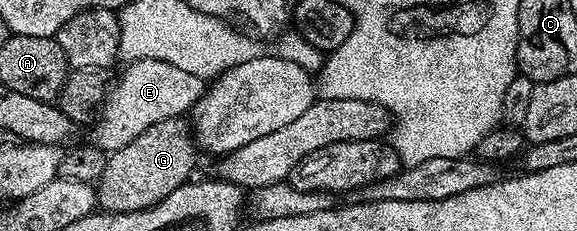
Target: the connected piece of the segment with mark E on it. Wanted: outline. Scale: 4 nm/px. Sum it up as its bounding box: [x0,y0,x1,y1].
[91,60,206,152]

